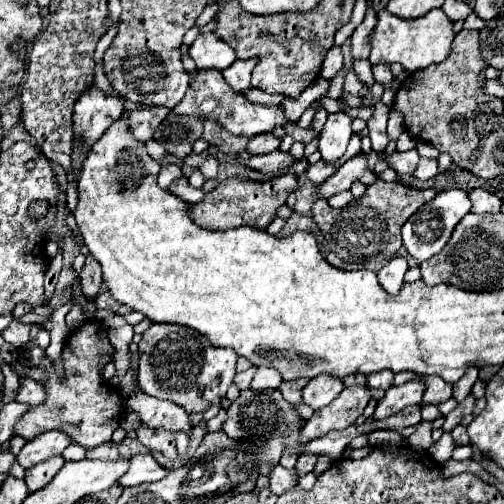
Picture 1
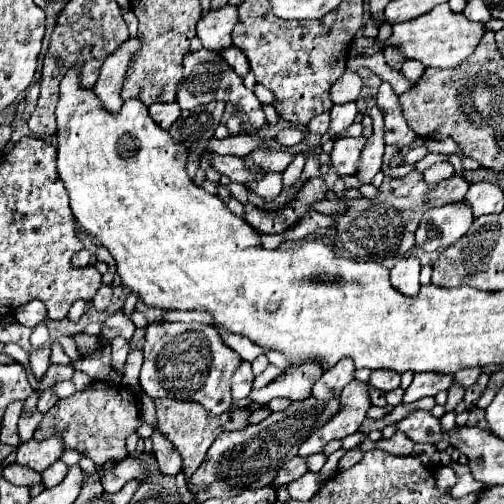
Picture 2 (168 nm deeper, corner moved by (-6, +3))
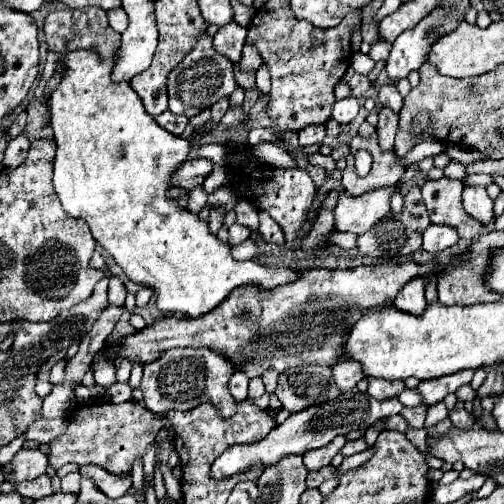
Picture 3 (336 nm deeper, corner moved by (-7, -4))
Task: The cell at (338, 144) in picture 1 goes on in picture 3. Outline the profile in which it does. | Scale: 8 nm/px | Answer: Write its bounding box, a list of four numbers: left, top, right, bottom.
[331,96,359,124]

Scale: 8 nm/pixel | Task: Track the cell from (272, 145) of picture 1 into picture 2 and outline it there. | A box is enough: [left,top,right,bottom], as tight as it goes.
[274,127,302,147]

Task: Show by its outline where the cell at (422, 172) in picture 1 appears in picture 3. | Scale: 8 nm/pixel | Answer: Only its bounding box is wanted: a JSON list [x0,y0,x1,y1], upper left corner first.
[421,178,483,240]

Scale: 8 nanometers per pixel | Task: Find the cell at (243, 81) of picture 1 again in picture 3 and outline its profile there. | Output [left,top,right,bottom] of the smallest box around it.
[215,22,247,62]

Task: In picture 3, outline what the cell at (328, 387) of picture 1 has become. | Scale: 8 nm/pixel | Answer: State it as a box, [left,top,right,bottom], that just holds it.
[333,360,365,392]

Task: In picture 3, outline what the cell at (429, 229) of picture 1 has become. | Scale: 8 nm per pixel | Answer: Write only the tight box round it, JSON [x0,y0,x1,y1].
[423,224,459,254]

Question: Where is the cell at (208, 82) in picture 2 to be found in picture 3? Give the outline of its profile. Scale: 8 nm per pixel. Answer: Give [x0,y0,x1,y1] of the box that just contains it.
[167,32,237,118]

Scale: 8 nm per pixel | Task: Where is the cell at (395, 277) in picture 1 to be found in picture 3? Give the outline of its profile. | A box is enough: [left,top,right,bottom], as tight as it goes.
[393,278,427,316]

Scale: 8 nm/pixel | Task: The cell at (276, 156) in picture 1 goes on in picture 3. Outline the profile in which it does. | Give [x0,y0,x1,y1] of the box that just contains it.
[171,158,213,190]

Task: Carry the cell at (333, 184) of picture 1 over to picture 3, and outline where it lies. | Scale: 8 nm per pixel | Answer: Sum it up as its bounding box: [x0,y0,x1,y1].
[377,108,399,150]

